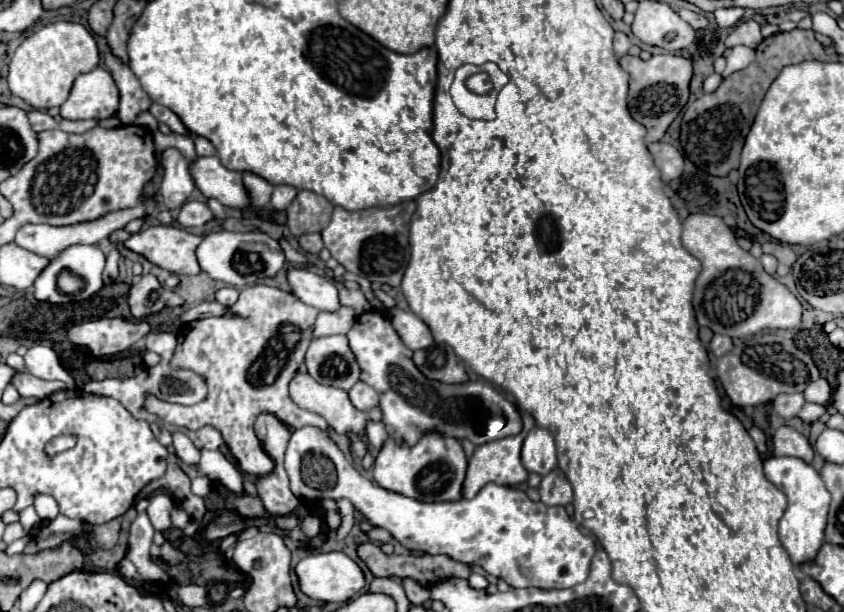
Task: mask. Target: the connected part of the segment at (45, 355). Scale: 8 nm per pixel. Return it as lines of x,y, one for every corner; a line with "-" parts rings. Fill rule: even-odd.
46,345
30,347
28,353
24,355
24,363
26,363
26,371
30,371
34,377
40,377
46,381
58,379
66,383
66,389
76,387
70,373
60,365
60,359
52,347
46,347

